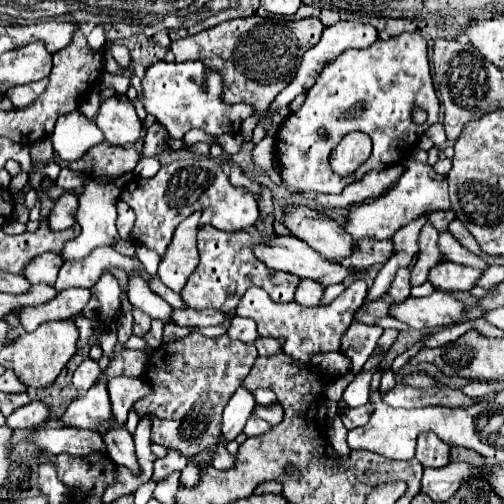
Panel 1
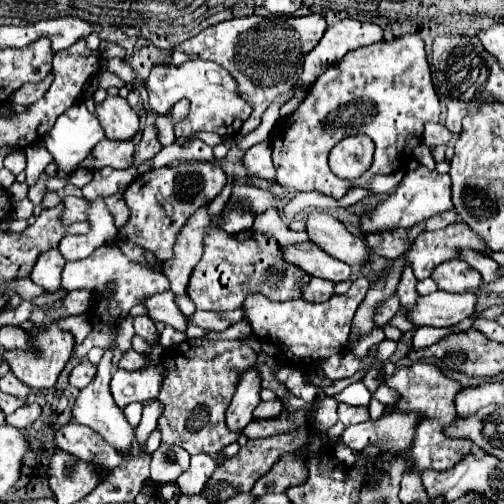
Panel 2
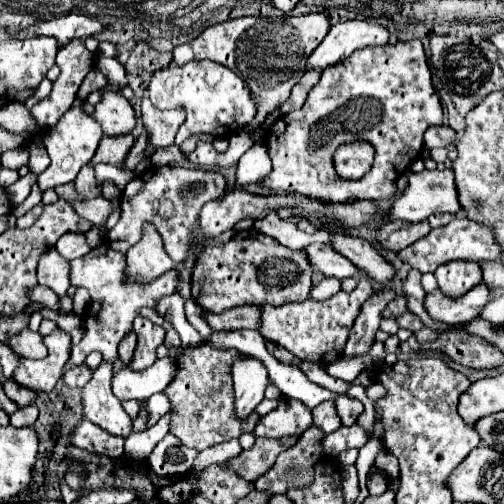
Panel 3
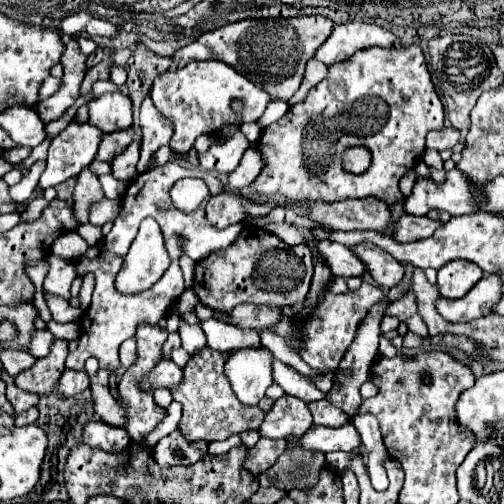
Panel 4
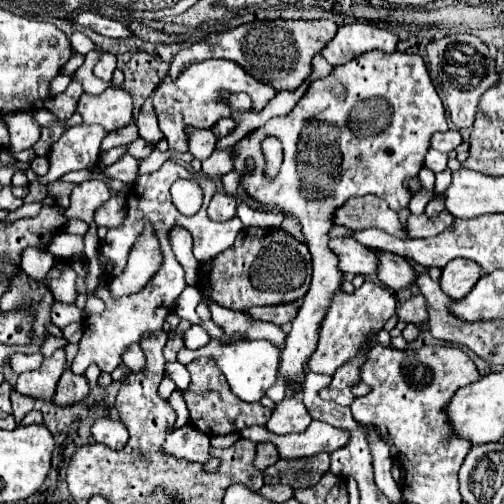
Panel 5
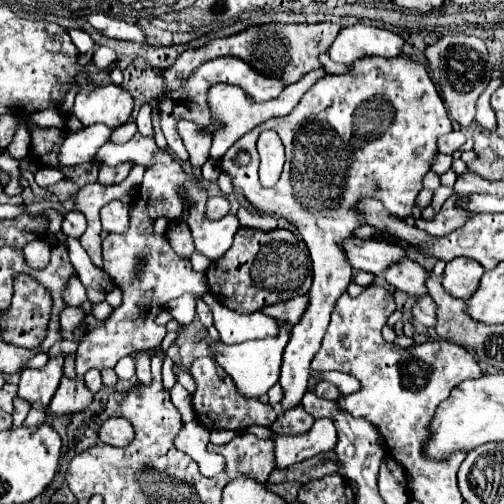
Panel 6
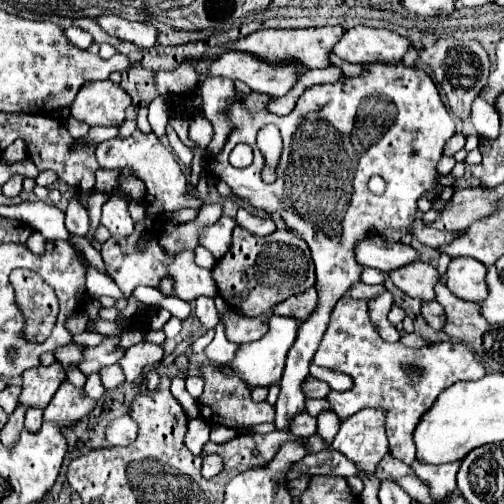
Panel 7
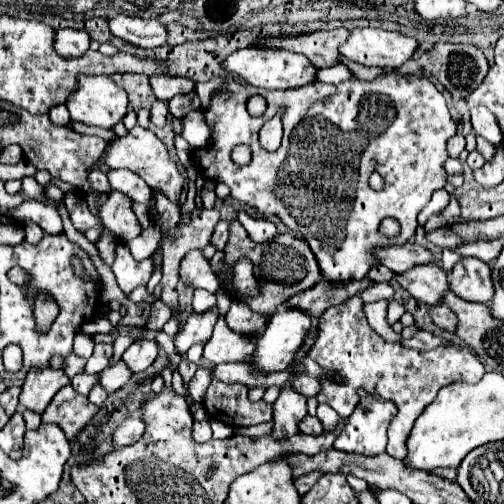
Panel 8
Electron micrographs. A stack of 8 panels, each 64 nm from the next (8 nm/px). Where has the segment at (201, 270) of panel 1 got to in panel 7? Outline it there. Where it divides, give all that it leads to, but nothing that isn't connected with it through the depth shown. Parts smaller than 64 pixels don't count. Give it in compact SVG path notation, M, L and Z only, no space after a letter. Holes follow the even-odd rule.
M236 226L230 250L214 264L212 278L216 280L222 300L240 310L244 316L272 316L272 308L288 296L306 292L316 284L314 262L308 244L290 230L276 230L268 236L250 234L246 228Z

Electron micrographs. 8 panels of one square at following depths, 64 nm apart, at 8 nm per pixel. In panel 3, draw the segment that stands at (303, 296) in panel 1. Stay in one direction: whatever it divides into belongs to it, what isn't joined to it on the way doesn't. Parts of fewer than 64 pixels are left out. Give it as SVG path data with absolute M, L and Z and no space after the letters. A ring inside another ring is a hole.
M316 278L310 298L312 300L326 300L330 296L334 296L340 290L340 282L332 280L332 278Z

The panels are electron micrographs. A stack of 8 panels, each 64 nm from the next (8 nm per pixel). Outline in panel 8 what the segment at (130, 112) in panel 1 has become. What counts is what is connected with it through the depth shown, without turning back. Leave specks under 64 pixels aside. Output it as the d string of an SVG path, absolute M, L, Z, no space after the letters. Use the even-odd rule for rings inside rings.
M80 76L78 90L70 96L66 106L72 120L112 128L124 118L128 96L124 88L116 86L108 76Z

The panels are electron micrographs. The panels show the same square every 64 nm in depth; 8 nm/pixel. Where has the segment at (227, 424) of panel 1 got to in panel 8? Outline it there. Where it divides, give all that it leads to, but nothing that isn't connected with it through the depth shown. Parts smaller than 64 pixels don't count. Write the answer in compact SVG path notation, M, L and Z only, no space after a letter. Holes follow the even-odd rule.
M280 308L270 318L264 336L256 340L256 348L248 360L250 366L264 374L286 370L310 326L312 318L308 318L308 314L298 308Z

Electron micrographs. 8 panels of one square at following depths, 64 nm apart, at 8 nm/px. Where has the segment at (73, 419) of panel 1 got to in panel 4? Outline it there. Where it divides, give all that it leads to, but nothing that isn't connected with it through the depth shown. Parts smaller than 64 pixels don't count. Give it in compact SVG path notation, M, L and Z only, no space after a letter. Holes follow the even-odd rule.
M100 368L94 376L92 376L92 402L94 402L94 414L108 426L116 426L116 428L124 428L126 426L126 416L124 416L124 408L116 402L116 398L110 394L108 388L108 378L110 372Z

